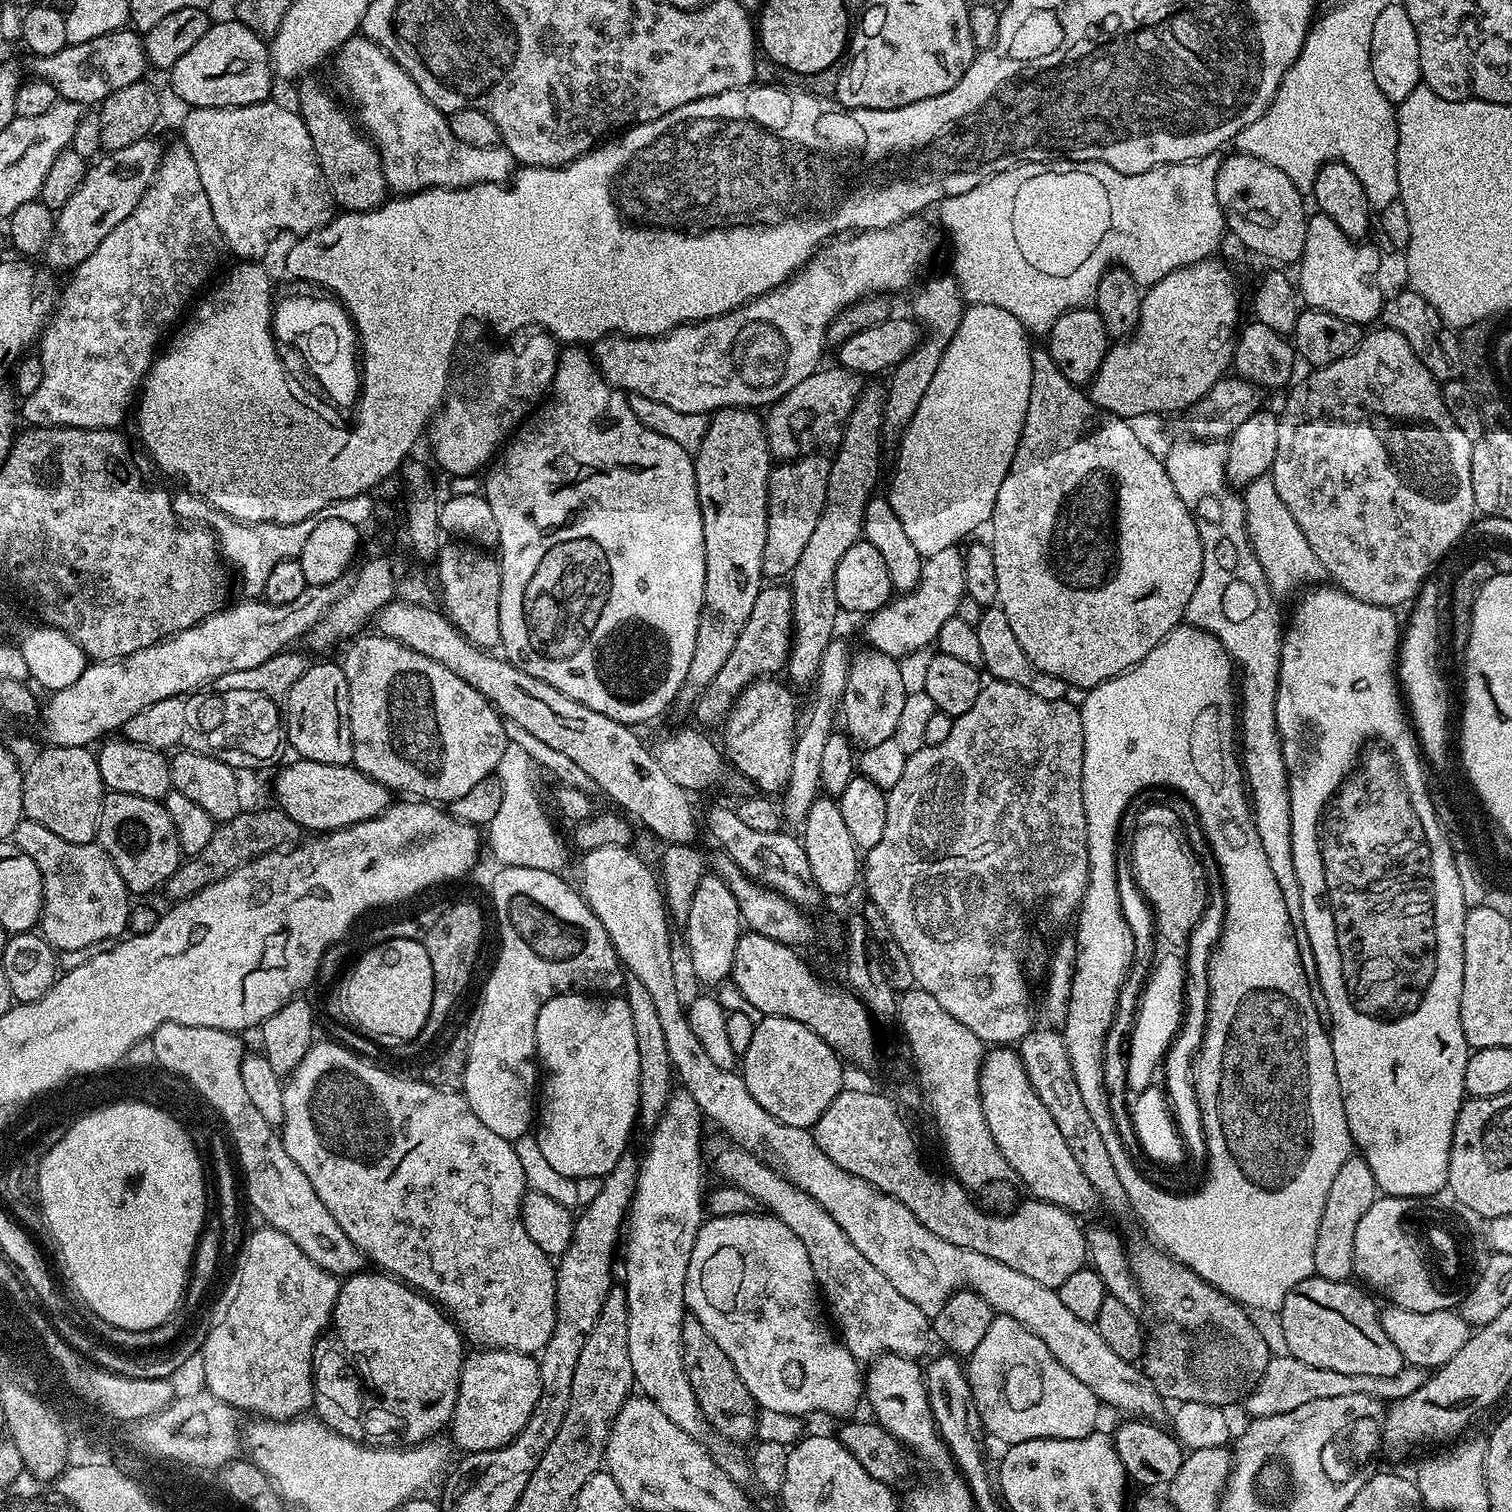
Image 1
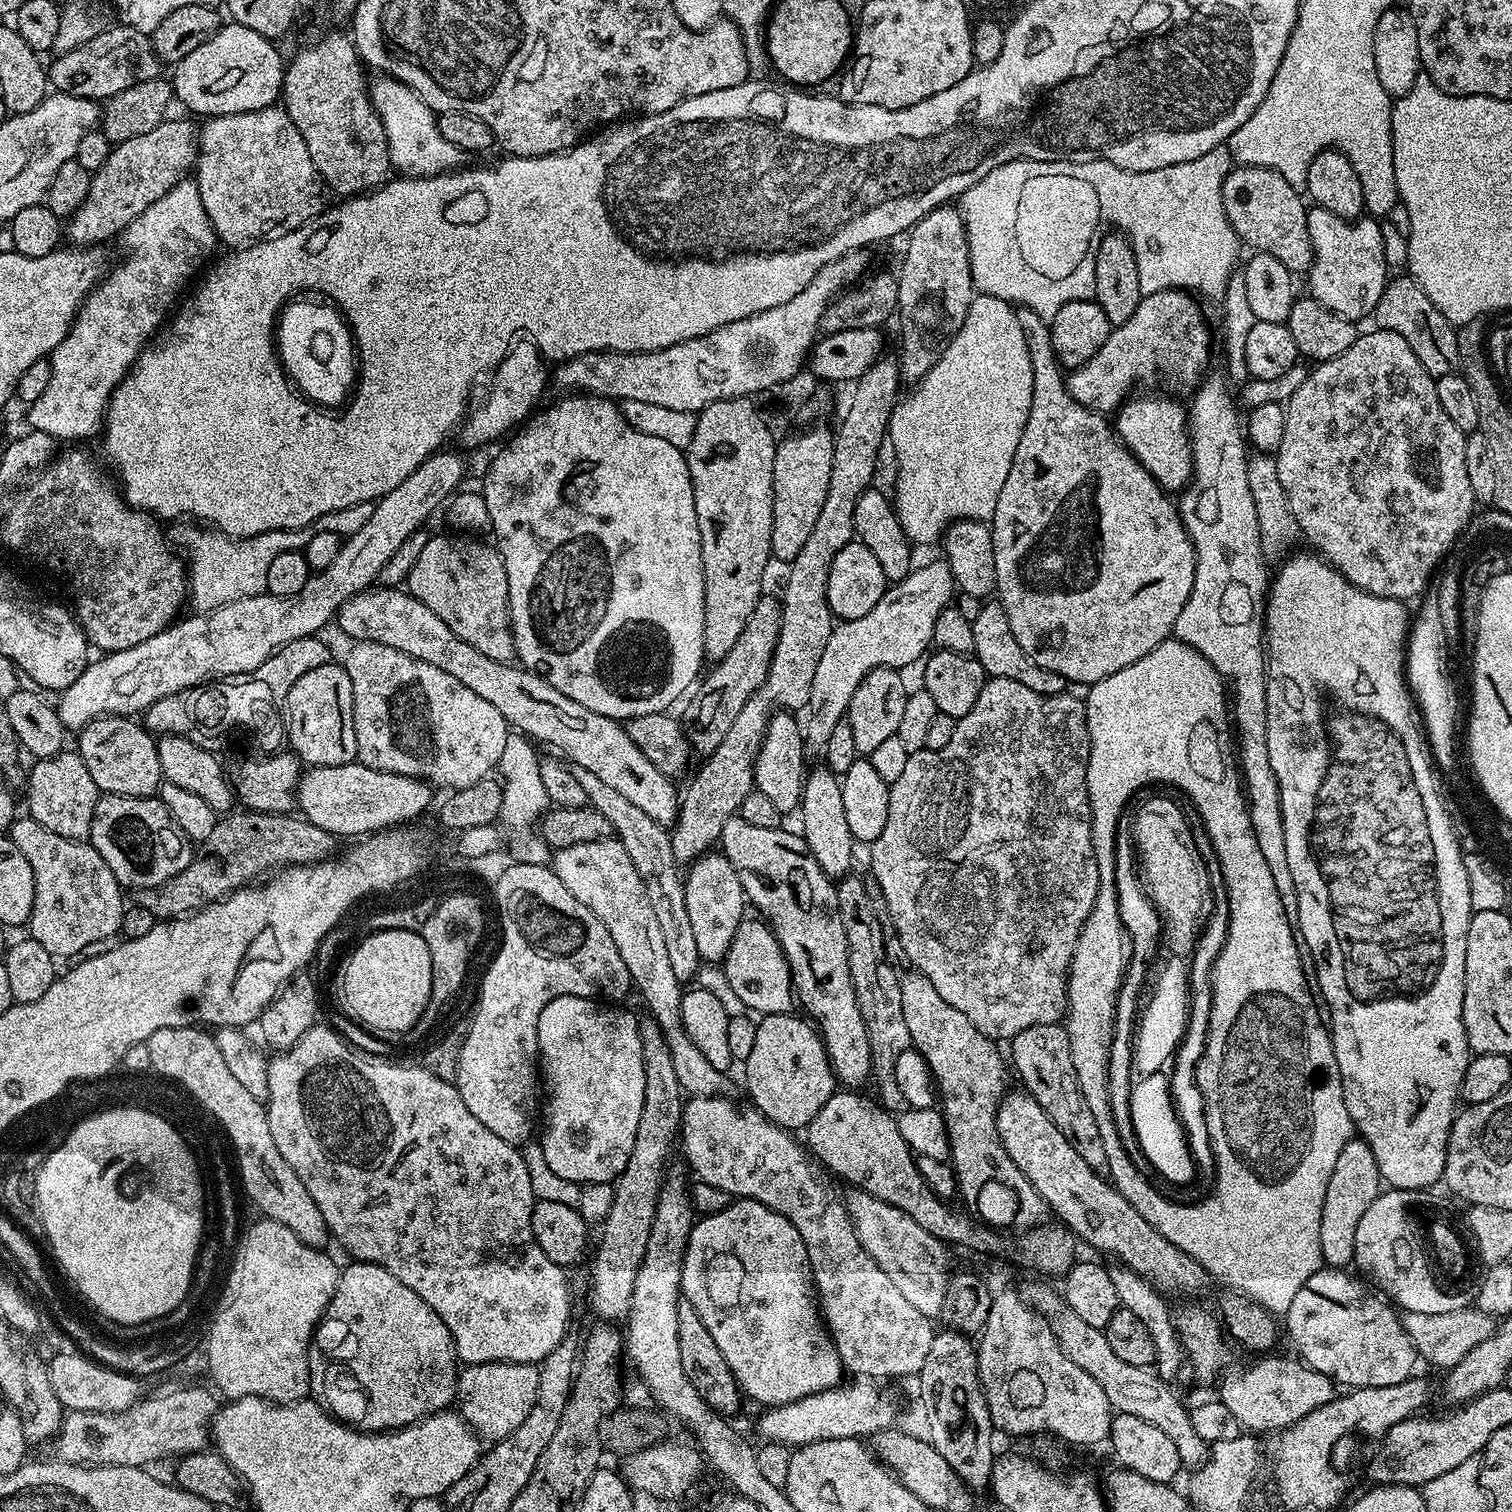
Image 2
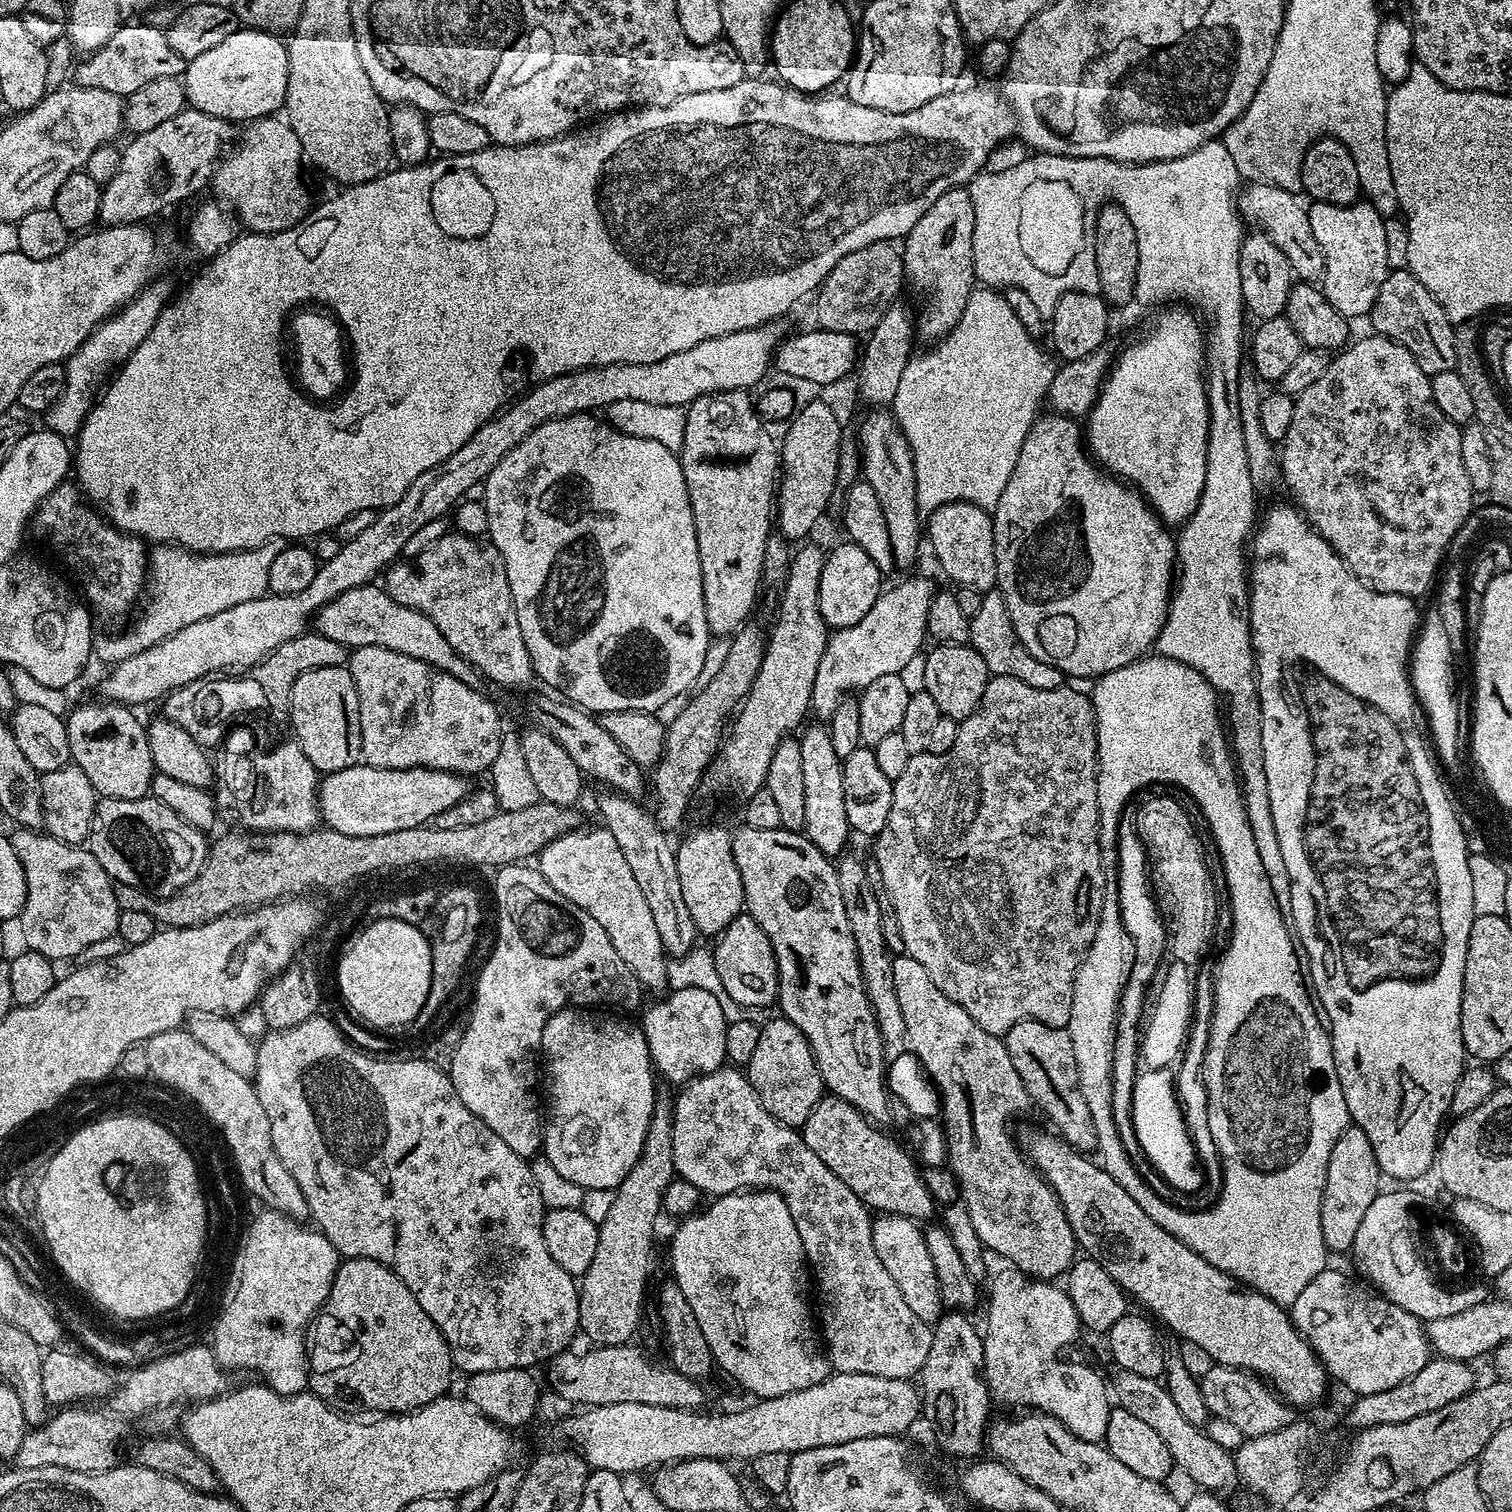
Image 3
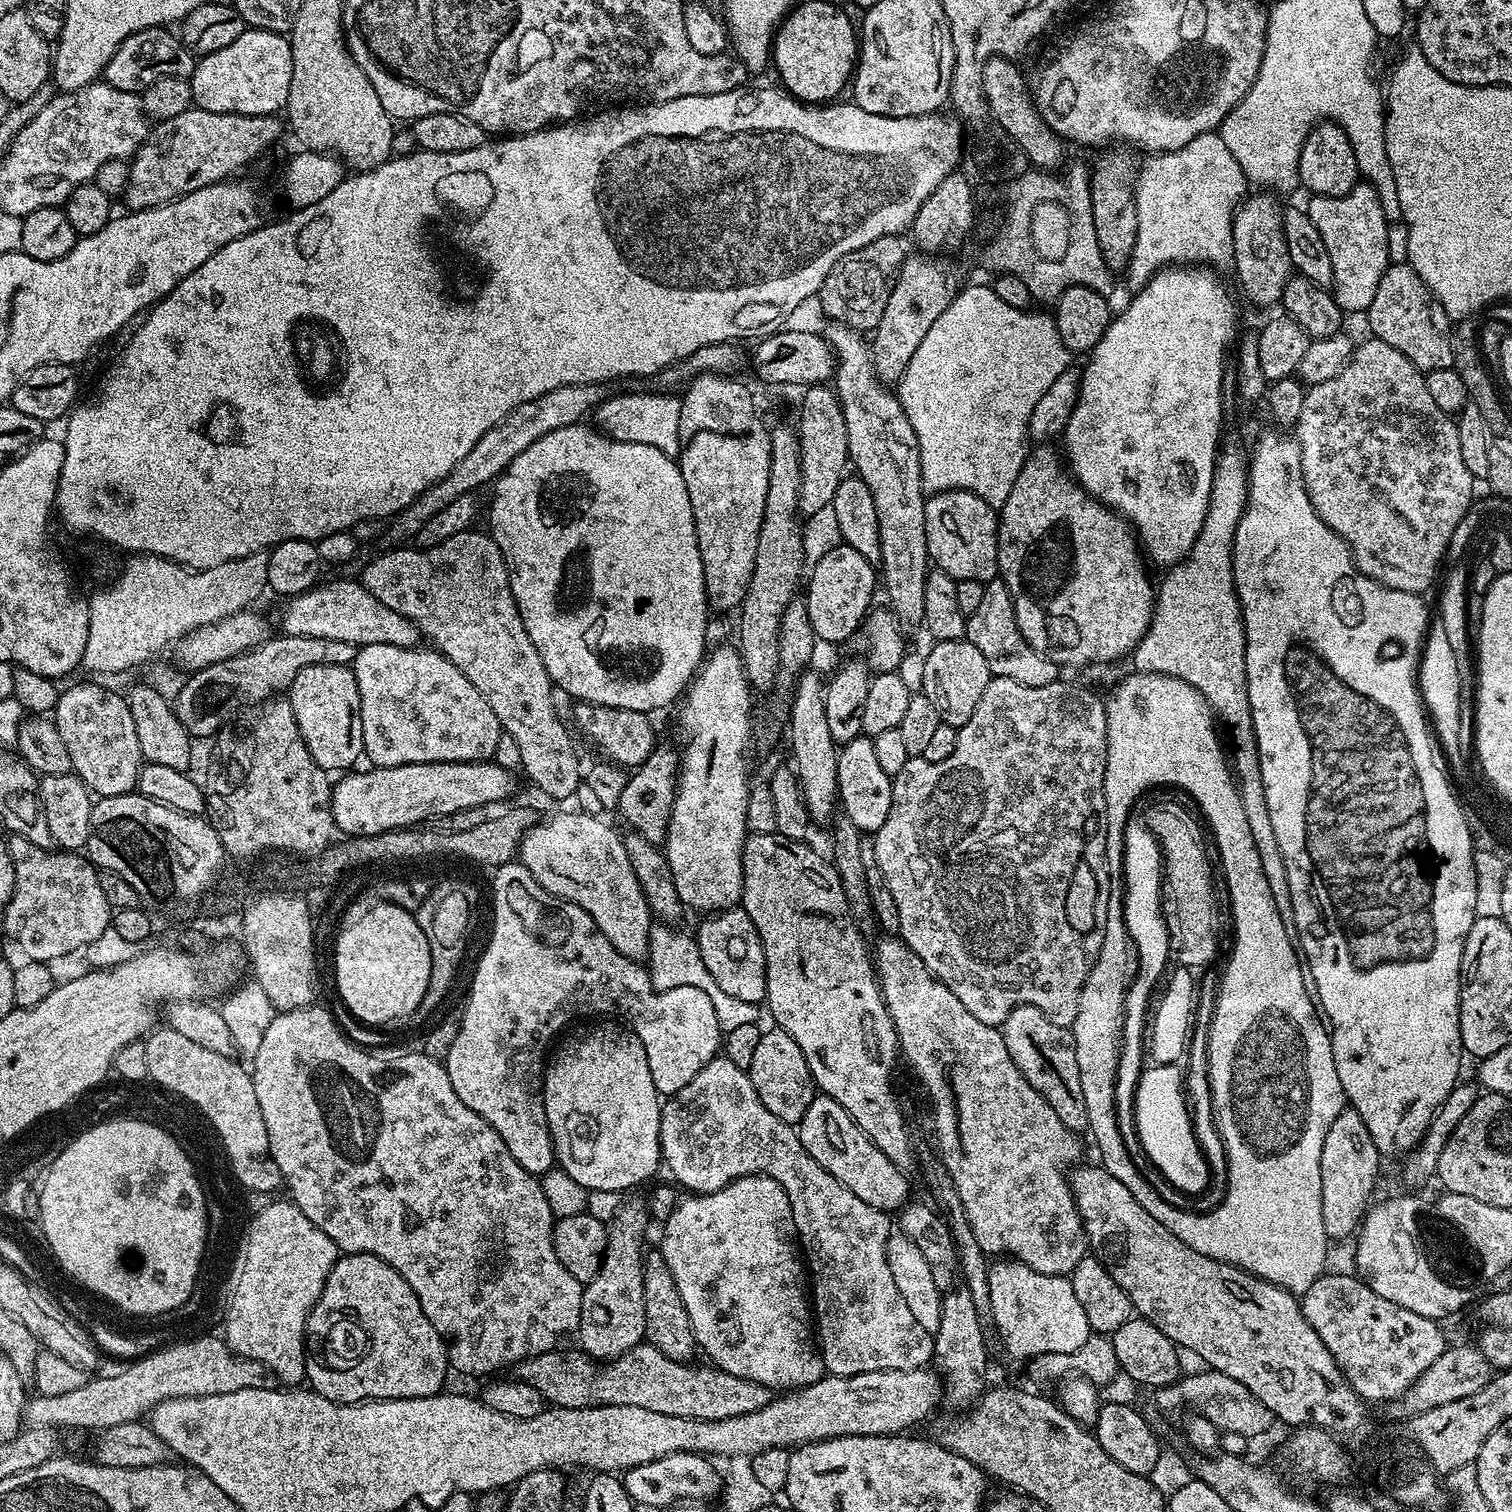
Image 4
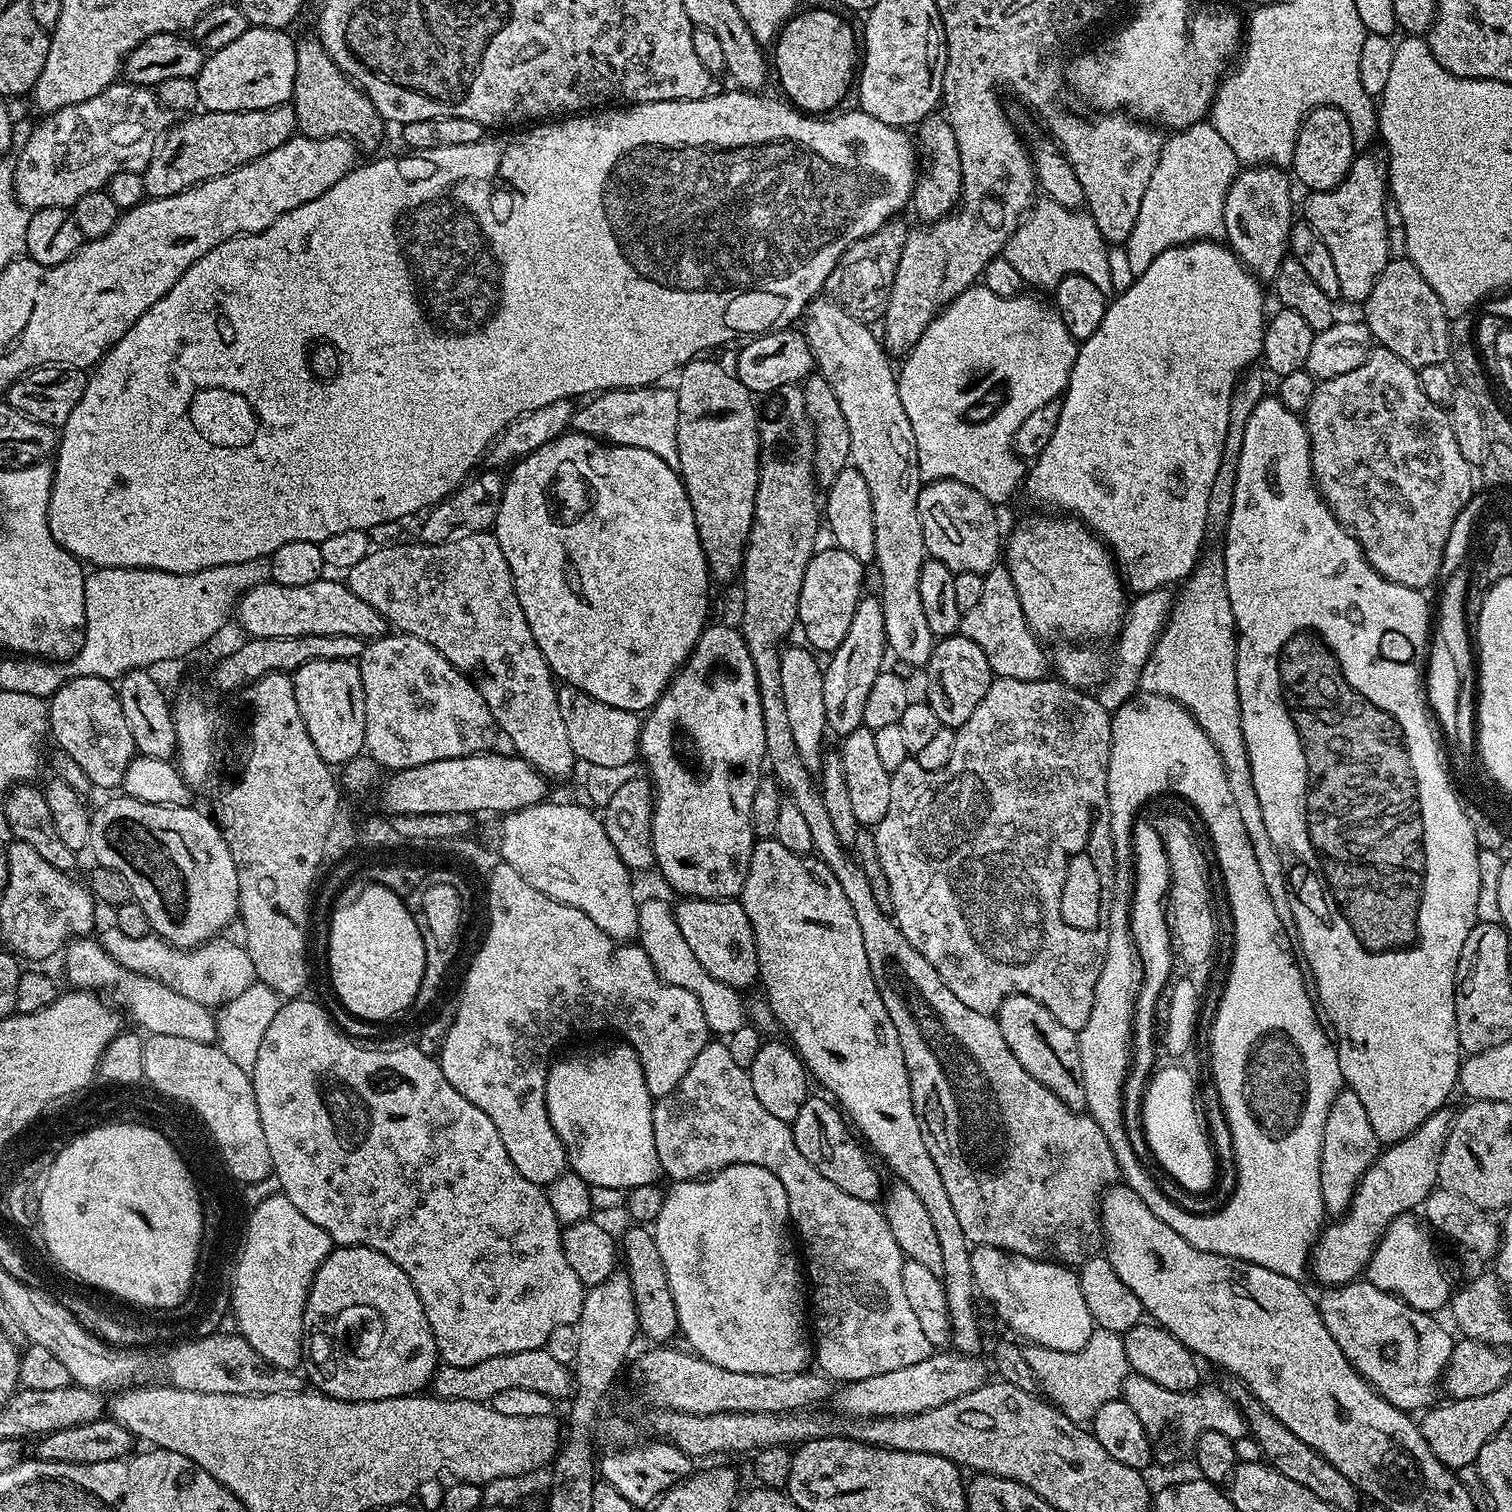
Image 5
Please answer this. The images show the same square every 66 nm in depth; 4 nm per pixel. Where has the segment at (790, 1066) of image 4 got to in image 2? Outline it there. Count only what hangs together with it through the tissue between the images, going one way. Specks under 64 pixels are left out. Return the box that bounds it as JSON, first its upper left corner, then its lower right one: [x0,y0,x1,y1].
[742,1012,838,1130]

